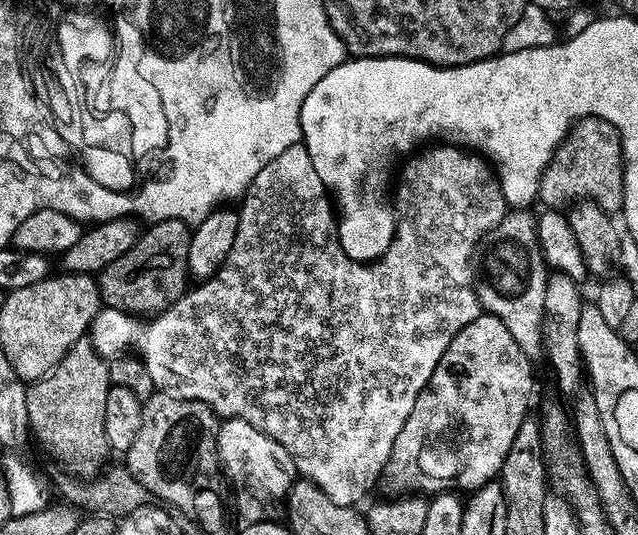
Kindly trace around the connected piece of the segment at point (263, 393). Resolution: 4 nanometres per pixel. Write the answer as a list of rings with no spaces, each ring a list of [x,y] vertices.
[[[295,143],[295,145],[287,145],[280,153],[276,152],[272,156],[271,160],[268,161],[265,167],[261,167],[261,171],[257,171],[257,175],[251,180],[251,184],[247,186],[242,198],[241,204],[238,206],[237,212],[239,214],[239,226],[237,227],[237,235],[233,239],[233,247],[229,251],[229,255],[225,259],[225,263],[215,273],[215,276],[208,277],[199,285],[195,290],[192,288],[190,291],[184,292],[183,296],[178,301],[173,302],[167,310],[163,313],[158,314],[154,319],[148,323],[144,329],[139,329],[139,325],[134,316],[121,312],[120,309],[108,309],[106,307],[100,308],[99,313],[96,314],[95,318],[91,321],[91,327],[89,330],[89,340],[91,346],[94,347],[95,352],[104,359],[114,359],[124,352],[123,349],[126,345],[136,345],[138,356],[143,362],[143,366],[149,371],[149,375],[153,379],[156,390],[173,393],[177,397],[184,397],[190,401],[200,401],[206,405],[210,405],[216,413],[219,414],[220,418],[230,419],[236,417],[241,419],[245,423],[249,423],[253,427],[257,427],[257,431],[261,431],[265,435],[269,435],[277,443],[281,443],[281,447],[285,447],[285,451],[289,451],[291,456],[295,458],[295,464],[298,472],[302,474],[306,480],[311,481],[318,487],[323,494],[329,499],[333,499],[333,503],[338,505],[350,505],[352,507],[358,506],[359,500],[370,491],[374,485],[380,480],[383,474],[383,469],[387,466],[387,460],[389,455],[393,451],[393,443],[397,443],[397,435],[401,435],[401,427],[405,427],[405,419],[409,419],[409,411],[413,411],[413,403],[417,403],[417,399],[421,395],[421,391],[429,383],[429,379],[433,375],[433,371],[437,367],[437,363],[441,363],[441,355],[445,355],[445,347],[449,347],[451,340],[455,338],[457,333],[461,331],[461,327],[465,327],[469,323],[473,323],[473,319],[477,319],[481,316],[480,305],[363,305],[363,293],[376,292],[376,284],[365,283],[361,277],[353,277],[351,273],[333,273],[333,241],[327,241],[327,233],[331,233],[331,215],[327,217],[331,211],[333,211],[332,202],[329,200],[329,194],[327,188],[321,183],[321,175],[317,175],[317,171],[313,169],[313,159],[309,155],[309,151],[302,143]]]

